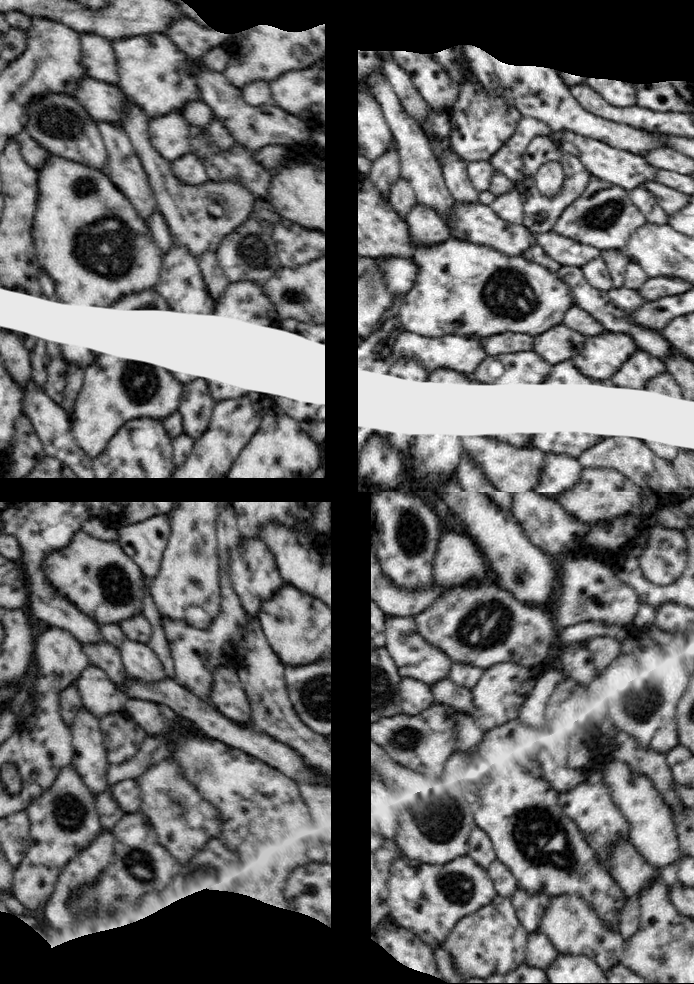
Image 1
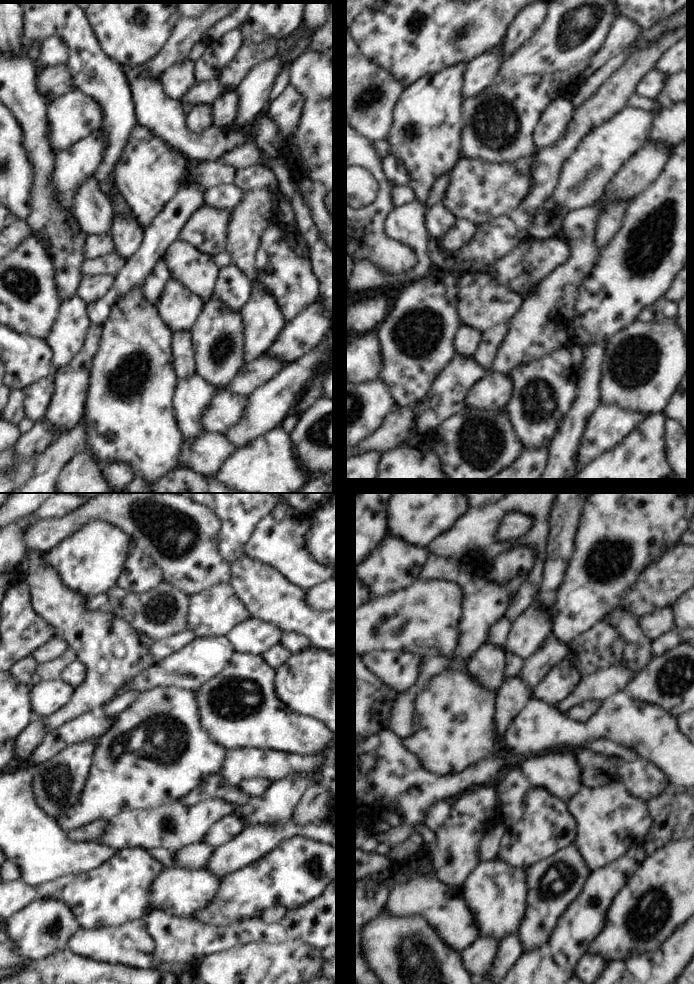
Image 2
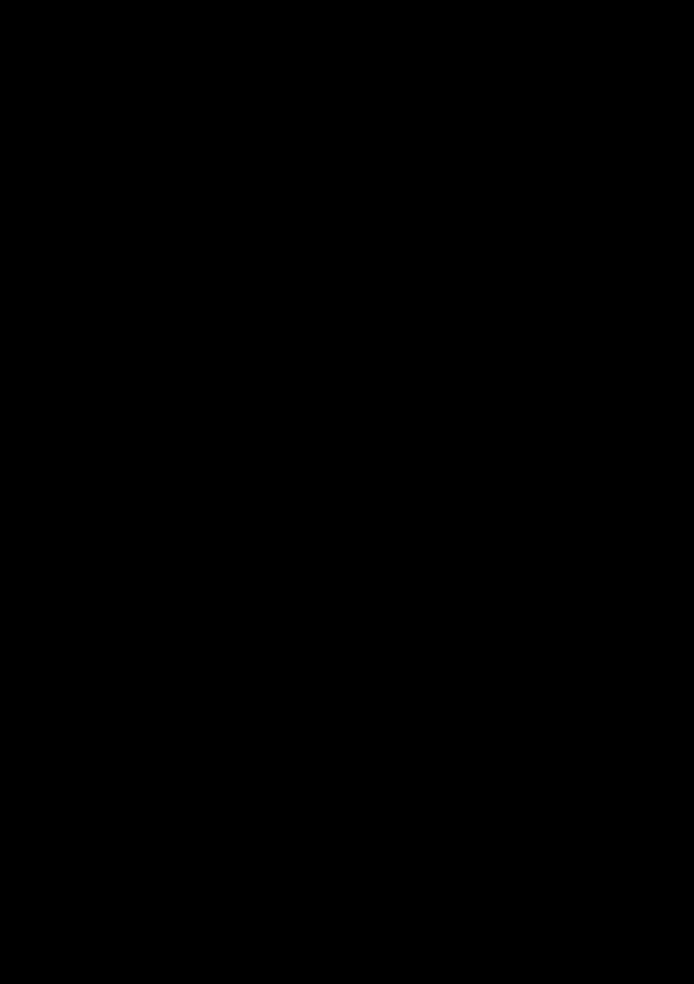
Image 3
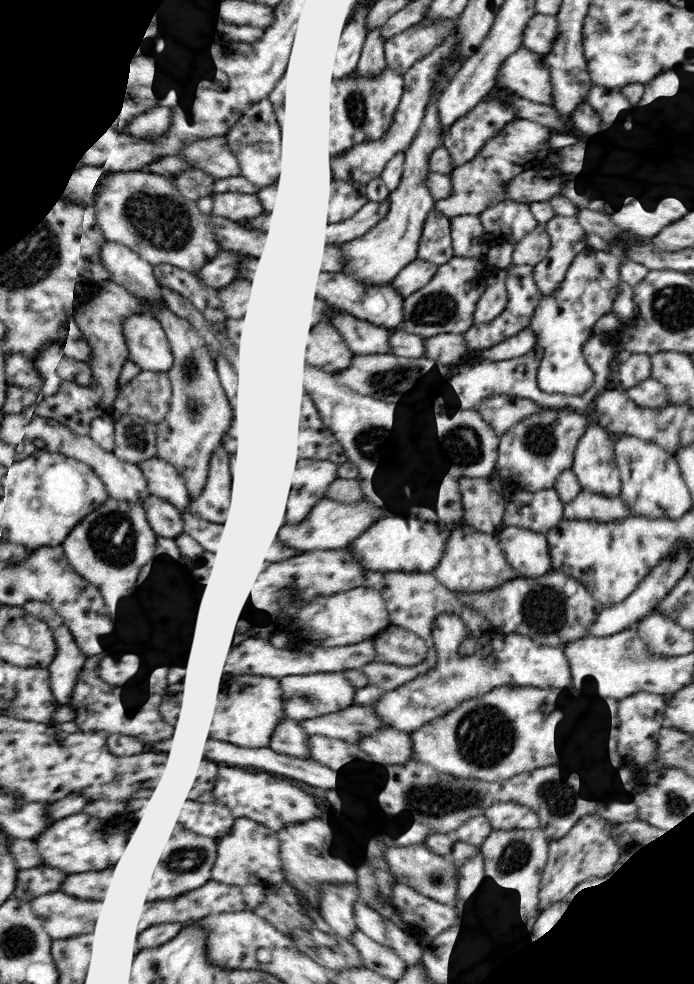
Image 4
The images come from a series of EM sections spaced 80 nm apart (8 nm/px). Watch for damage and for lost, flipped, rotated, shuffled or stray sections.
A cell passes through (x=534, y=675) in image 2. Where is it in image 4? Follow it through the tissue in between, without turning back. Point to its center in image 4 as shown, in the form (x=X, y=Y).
(x=391, y=747)

